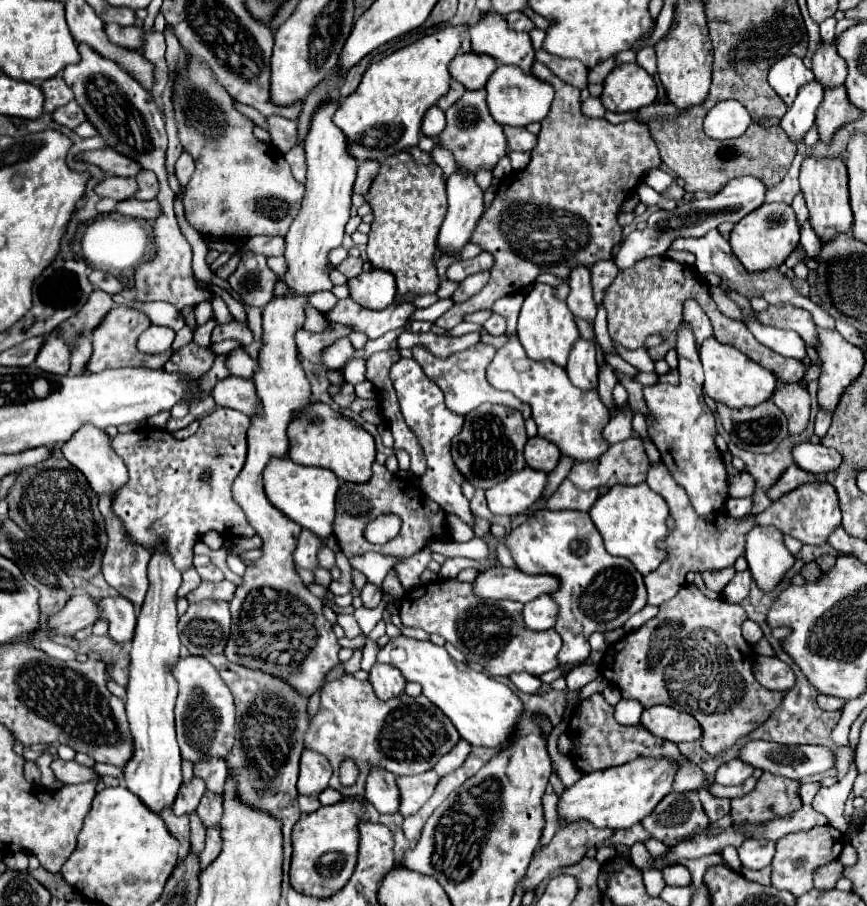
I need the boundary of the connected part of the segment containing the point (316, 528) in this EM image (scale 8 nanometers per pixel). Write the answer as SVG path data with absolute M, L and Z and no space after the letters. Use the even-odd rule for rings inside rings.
M271 458L263 472L265 494L269 502L279 508L289 520L301 524L303 528L327 538L333 532L335 516L335 494L339 488L339 478L327 468L307 468L291 462L289 458Z

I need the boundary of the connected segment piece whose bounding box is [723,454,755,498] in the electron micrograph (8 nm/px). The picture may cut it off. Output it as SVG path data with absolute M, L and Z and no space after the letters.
M724 455L724 461L729 474L729 496L741 498L741 496L753 496L755 494L755 478L749 472L739 472L731 464L730 455Z

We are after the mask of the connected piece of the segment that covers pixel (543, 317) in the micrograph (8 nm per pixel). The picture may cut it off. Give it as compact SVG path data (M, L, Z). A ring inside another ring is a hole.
M535 284L521 306L517 336L531 360L551 360L557 366L565 368L575 340L579 340L579 328L575 324L573 312L567 308L567 302L557 300L555 288L547 288L547 284Z

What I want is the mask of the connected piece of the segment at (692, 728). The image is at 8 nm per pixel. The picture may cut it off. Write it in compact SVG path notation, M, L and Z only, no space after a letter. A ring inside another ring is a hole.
M651 706L643 710L641 720L643 728L647 728L653 736L659 736L663 740L671 740L675 744L681 742L693 742L701 738L701 726L699 722L685 712L679 712L671 706Z

